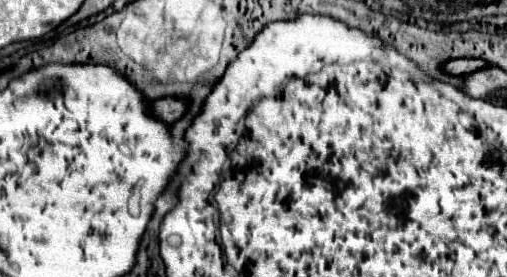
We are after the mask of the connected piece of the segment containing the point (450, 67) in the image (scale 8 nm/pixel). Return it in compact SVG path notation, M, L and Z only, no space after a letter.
M454 59L444 63L444 71L450 75L468 75L486 67L490 67L490 63L486 63L484 59Z

